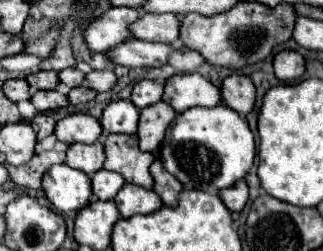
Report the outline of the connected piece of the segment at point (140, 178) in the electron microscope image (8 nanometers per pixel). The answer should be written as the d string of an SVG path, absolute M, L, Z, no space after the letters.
M108 134L104 142L106 150L106 170L114 170L124 176L126 182L138 184L142 188L152 188L154 180L148 172L154 156L150 152L142 152L138 148L136 134Z

